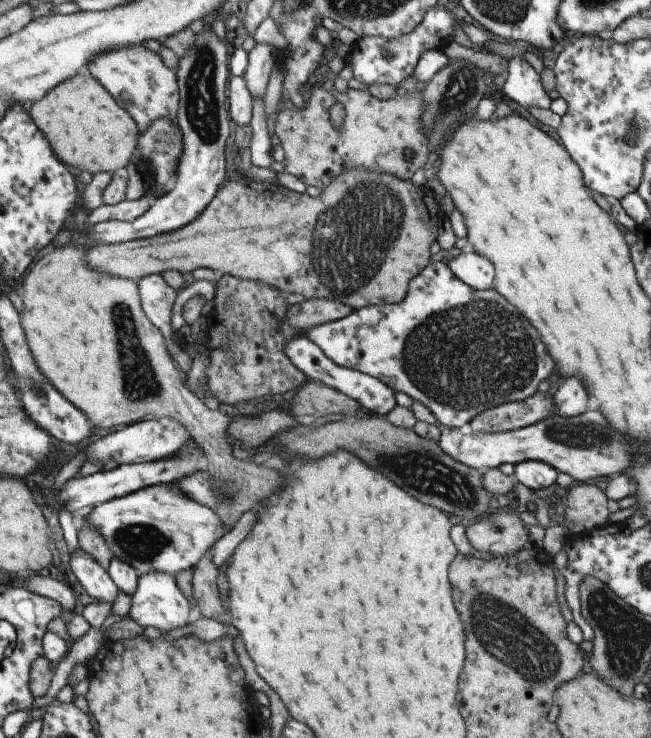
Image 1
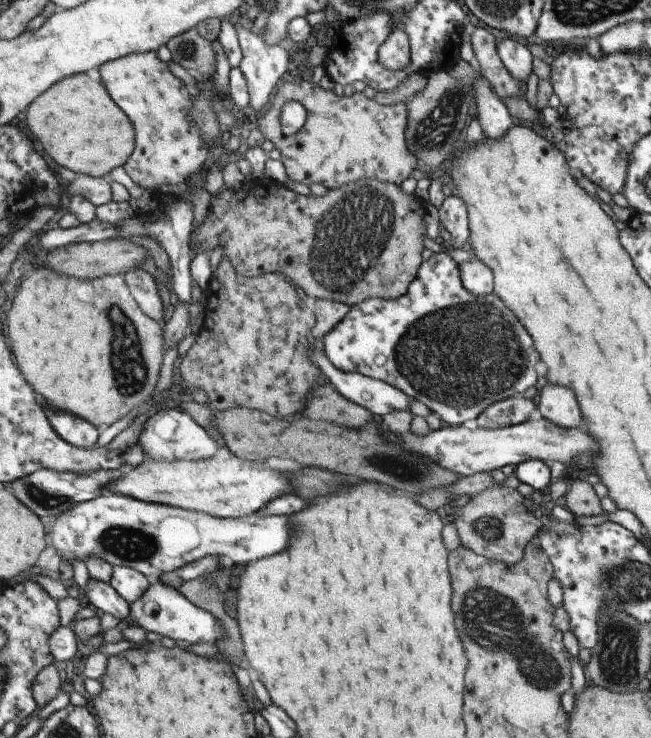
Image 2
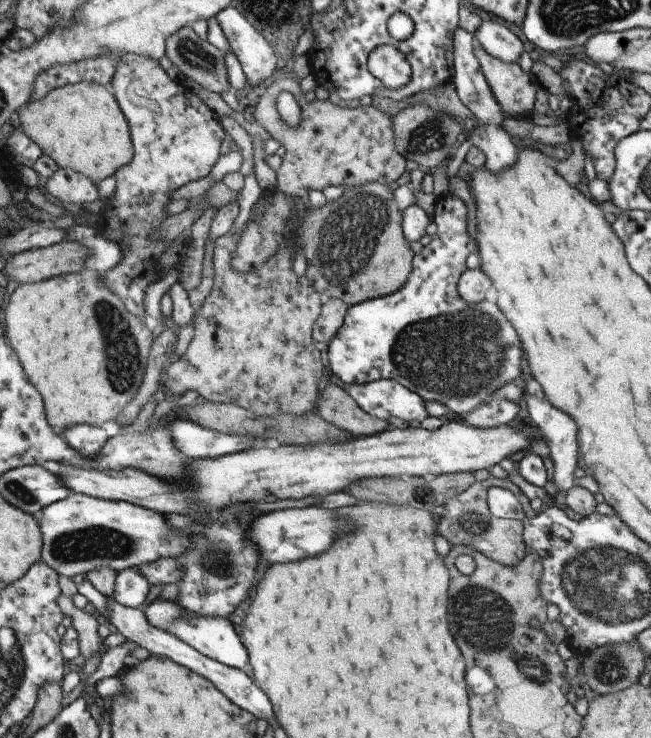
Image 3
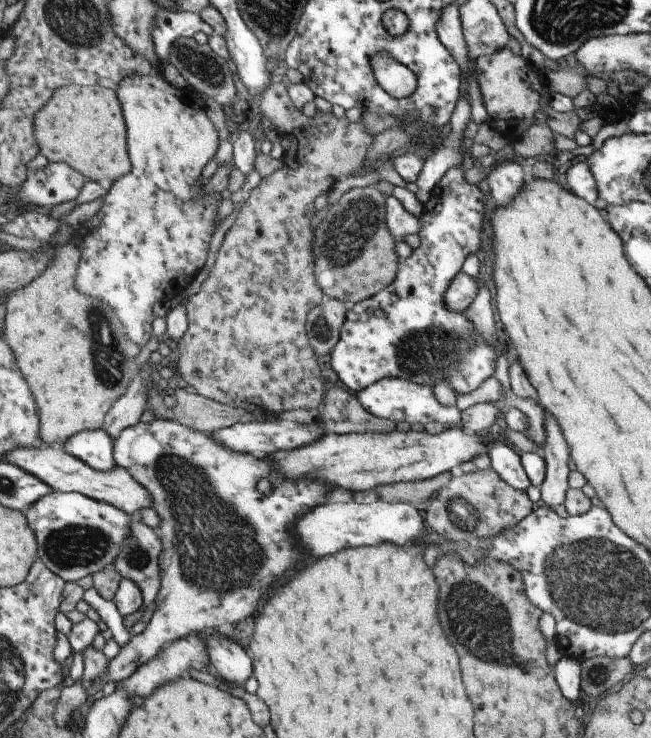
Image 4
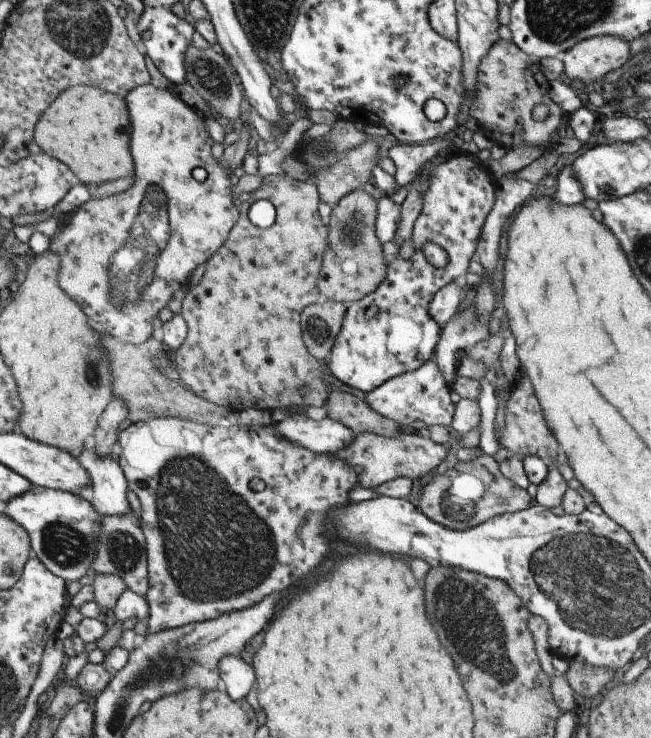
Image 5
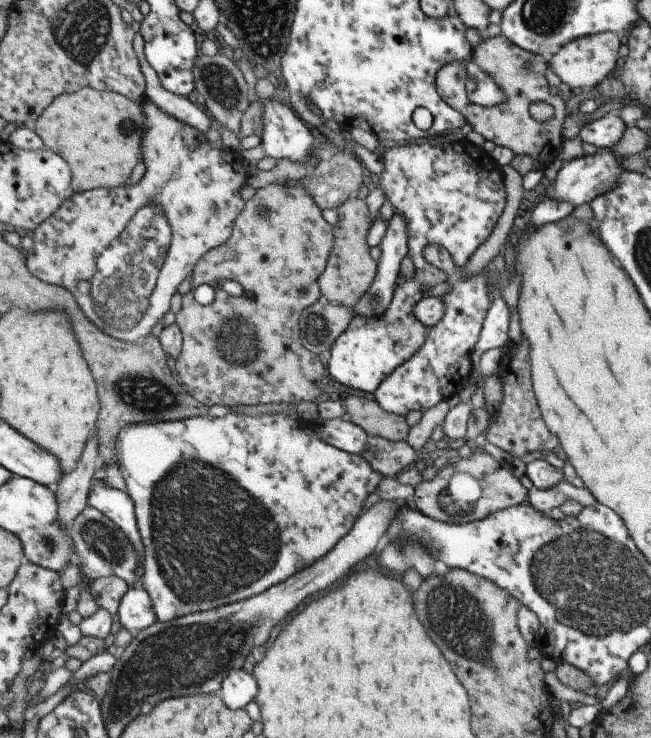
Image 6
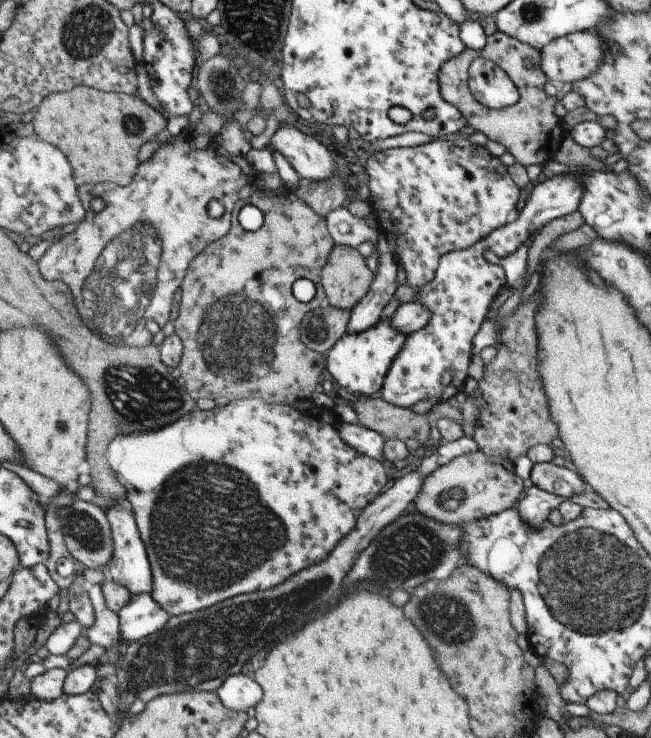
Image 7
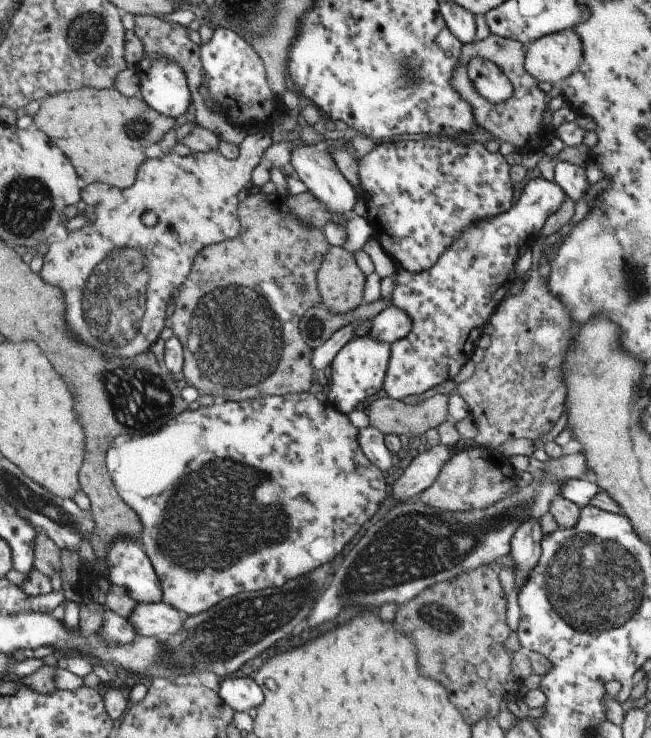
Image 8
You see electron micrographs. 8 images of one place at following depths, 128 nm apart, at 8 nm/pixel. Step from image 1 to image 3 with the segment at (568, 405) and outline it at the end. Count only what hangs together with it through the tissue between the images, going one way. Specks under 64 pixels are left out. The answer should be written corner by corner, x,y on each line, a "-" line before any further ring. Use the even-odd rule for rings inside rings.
531,378
525,382
525,386
522,389
523,394
521,398
525,400
525,412
529,416
530,423
537,426
537,430
541,432
541,438
545,440
544,444
547,450
549,450
549,460
553,464
553,470
549,472
549,479
557,491
566,492
574,484
575,477
573,476
573,472
577,468
577,460
575,460
575,454
577,454
577,446
575,446
575,424
573,424
573,420
567,414
555,410
545,400
545,396
541,394
539,384
535,384

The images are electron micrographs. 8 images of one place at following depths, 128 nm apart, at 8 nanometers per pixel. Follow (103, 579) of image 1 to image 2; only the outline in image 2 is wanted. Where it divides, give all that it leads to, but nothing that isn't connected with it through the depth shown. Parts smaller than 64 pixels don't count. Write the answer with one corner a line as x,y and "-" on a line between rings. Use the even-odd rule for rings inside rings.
88,578
84,594
98,614
109,614
120,621
129,616
129,603
111,588
110,583

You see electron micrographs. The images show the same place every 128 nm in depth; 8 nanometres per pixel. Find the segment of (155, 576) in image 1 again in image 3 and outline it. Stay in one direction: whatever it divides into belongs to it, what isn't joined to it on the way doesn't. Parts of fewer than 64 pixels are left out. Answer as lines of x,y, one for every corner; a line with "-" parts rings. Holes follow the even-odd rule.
158,597
149,603
142,603
139,610
143,613
149,626
176,636
181,642
185,642
187,646
191,646
193,650
211,660
219,661
221,664
235,669
243,668
248,662
247,652
240,641
238,630
225,617
191,616
191,614
183,612
177,606
176,601
166,601

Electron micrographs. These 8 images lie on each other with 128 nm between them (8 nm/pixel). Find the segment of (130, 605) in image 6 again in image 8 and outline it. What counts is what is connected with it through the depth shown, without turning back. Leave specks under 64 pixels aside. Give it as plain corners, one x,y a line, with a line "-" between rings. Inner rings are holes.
163,602
137,603
127,620
138,638
159,638
181,631
184,617
179,611

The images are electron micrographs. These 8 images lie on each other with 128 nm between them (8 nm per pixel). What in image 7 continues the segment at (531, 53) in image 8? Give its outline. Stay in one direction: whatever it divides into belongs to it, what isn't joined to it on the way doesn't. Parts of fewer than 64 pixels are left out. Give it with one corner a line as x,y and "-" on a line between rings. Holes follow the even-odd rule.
584,30
583,32
574,32
566,34
553,42
546,43
541,50
539,60
539,68
545,74
547,81
560,85
565,82
570,84
587,78
589,74
593,74
603,62
605,62
605,52
607,52
607,42
603,42
595,30

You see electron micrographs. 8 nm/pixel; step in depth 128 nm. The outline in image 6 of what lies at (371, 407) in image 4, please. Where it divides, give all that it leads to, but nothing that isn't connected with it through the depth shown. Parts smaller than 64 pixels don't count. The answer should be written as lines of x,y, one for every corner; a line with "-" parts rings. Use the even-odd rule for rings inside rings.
427,244
422,251
423,258
447,276
449,292
441,297
445,304
443,318
425,330
425,342
419,350
401,366
397,366
372,392
373,400
379,404
381,410
395,416
405,416
407,412
425,410
435,406
437,402
451,398
465,387
465,380
470,375
470,354
477,342
482,322
489,308
489,286
487,286
486,273
463,274
467,264
457,268
454,259
443,248
435,244

